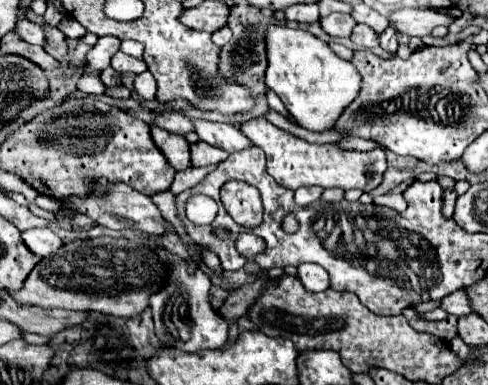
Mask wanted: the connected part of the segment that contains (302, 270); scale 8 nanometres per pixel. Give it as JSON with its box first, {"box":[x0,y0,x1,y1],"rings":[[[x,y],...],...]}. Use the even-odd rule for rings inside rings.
{"box":[296,263,330,291],"rings":[[[304,263],[304,265],[298,265],[296,269],[298,269],[300,283],[308,291],[322,291],[322,289],[328,289],[330,287],[328,273],[320,265],[316,265],[316,263]]]}

